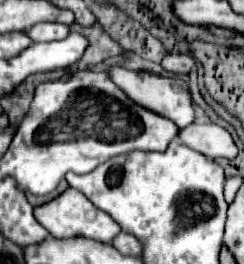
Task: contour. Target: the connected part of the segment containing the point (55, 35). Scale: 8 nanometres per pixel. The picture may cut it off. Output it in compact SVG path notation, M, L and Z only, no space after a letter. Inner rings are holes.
M42 22L30 28L26 32L34 42L50 42L50 40L62 40L70 34L70 26L66 24L56 24L56 22Z

